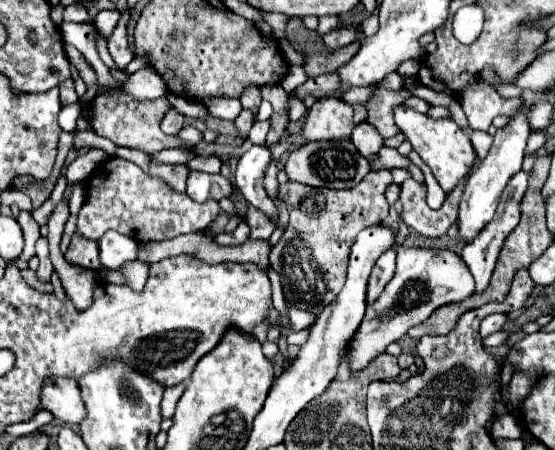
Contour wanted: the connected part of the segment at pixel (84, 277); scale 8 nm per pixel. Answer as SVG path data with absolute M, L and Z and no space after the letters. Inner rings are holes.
M54 246L54 250L50 250L50 260L52 260L54 270L58 272L62 286L64 286L68 298L72 300L74 308L78 312L84 312L92 304L92 294L94 294L94 288L98 286L96 274L92 274L90 270L84 270L80 266L68 266L68 262L64 260L64 256L60 252L60 246Z

